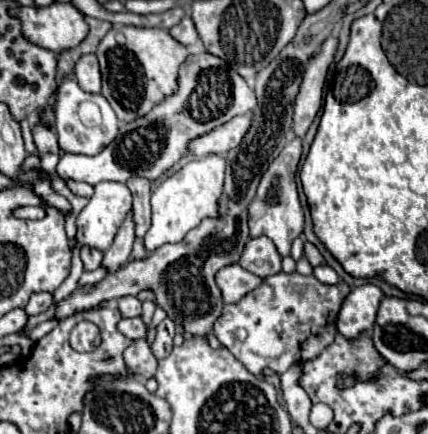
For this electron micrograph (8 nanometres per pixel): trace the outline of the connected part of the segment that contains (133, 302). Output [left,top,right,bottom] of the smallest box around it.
[118,298,142,318]

